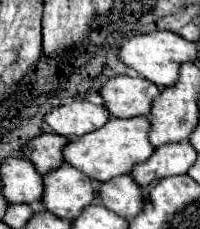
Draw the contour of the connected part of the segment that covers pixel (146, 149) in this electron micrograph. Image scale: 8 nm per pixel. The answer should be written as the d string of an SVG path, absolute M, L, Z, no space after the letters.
M112 117L104 127L92 131L76 141L70 141L64 149L64 159L72 167L86 173L90 179L106 183L118 175L128 175L138 163L144 163L154 153L154 145L148 139L150 123L146 117L132 117L132 119L118 119Z

